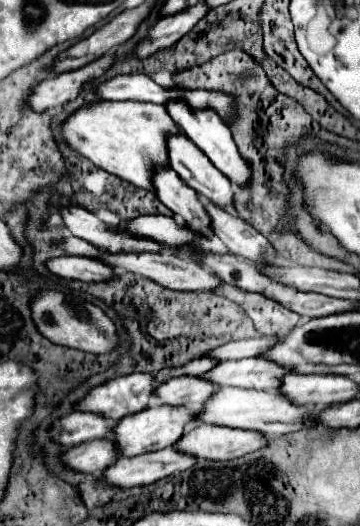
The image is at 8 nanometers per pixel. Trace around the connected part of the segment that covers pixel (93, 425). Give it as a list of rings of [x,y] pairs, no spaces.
[[[71,412],[55,422],[59,438],[53,438],[59,446],[77,446],[87,440],[99,440],[111,436],[111,426],[99,414]]]

